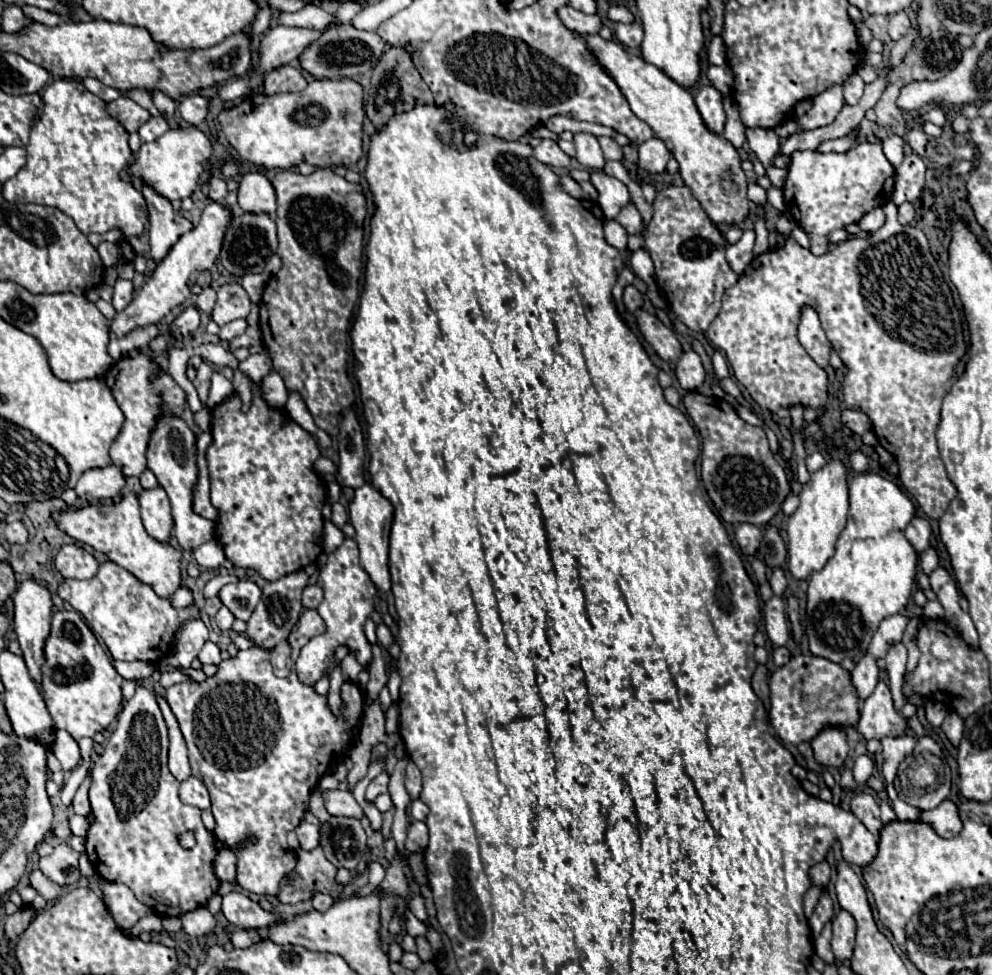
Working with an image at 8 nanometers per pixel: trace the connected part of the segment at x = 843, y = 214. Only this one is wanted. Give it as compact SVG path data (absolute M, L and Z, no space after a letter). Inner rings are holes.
M879 141L857 143L847 153L795 151L783 187L785 205L795 215L797 225L811 237L811 253L827 253L827 235L833 229L859 221L873 207L891 199L895 171L881 151Z

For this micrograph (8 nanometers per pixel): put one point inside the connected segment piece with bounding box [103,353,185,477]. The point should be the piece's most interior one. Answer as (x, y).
(141, 400)

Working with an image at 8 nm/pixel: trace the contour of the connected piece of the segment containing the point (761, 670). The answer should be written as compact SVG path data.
M759 665L759 667L755 669L751 685L753 685L755 695L757 695L761 701L767 703L767 701L769 701L769 687L767 687L767 669L765 669L763 665Z

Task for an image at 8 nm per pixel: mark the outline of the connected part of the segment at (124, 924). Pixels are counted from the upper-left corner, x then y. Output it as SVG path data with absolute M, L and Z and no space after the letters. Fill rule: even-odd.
M97 875L91 881L99 889L99 893L105 895L107 909L121 929L133 927L141 917L151 913L151 909L147 909L143 903L137 901L137 897L131 893L129 887L125 887L121 883L111 883L111 881L107 883L105 879L101 879Z

